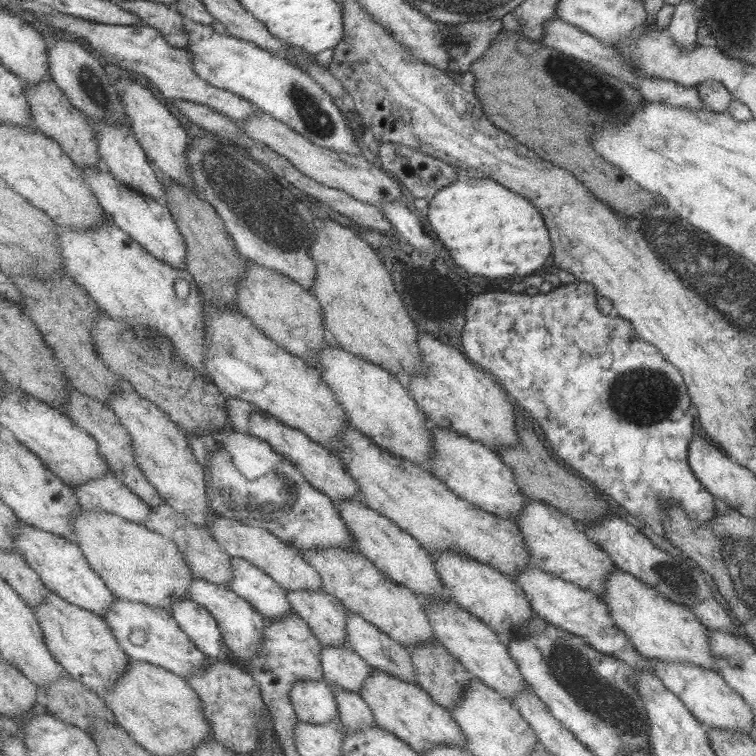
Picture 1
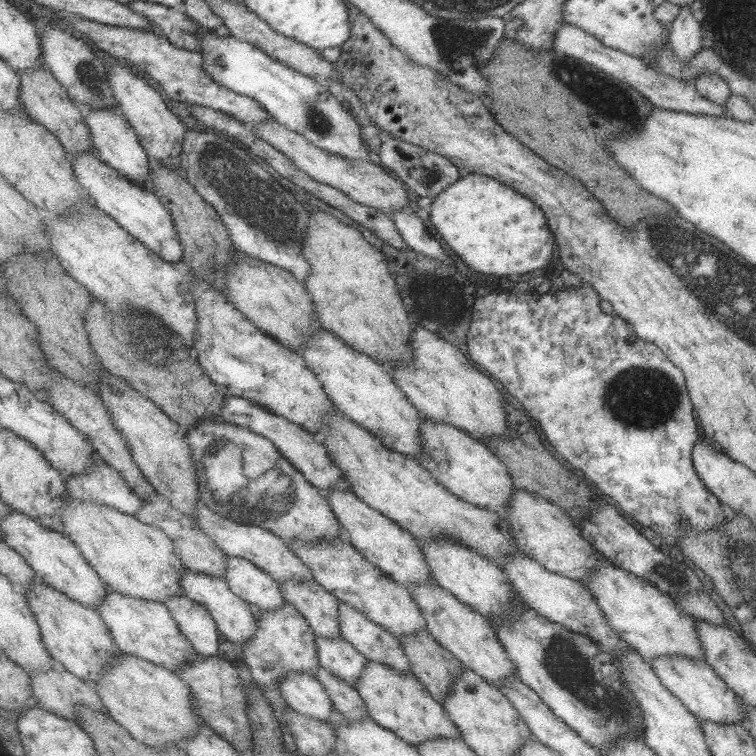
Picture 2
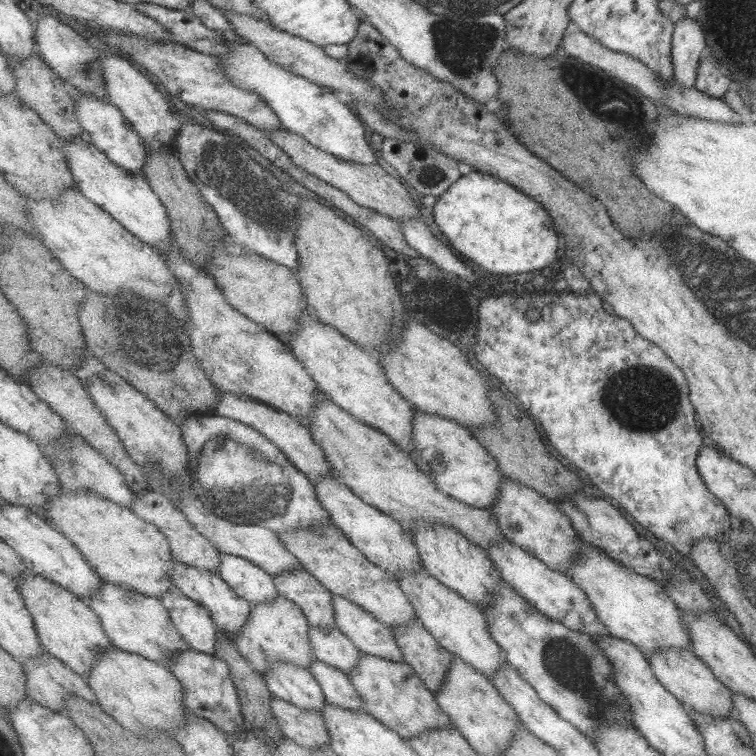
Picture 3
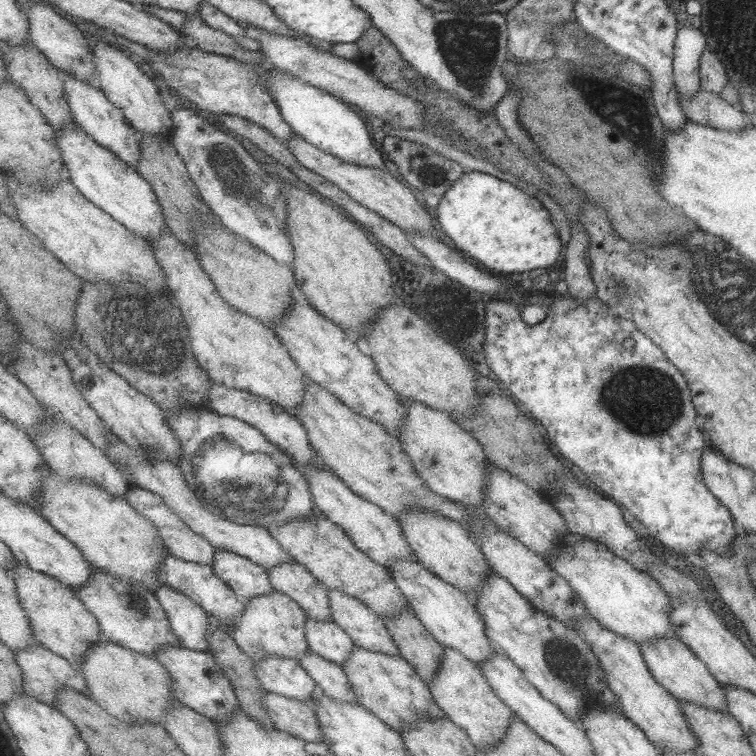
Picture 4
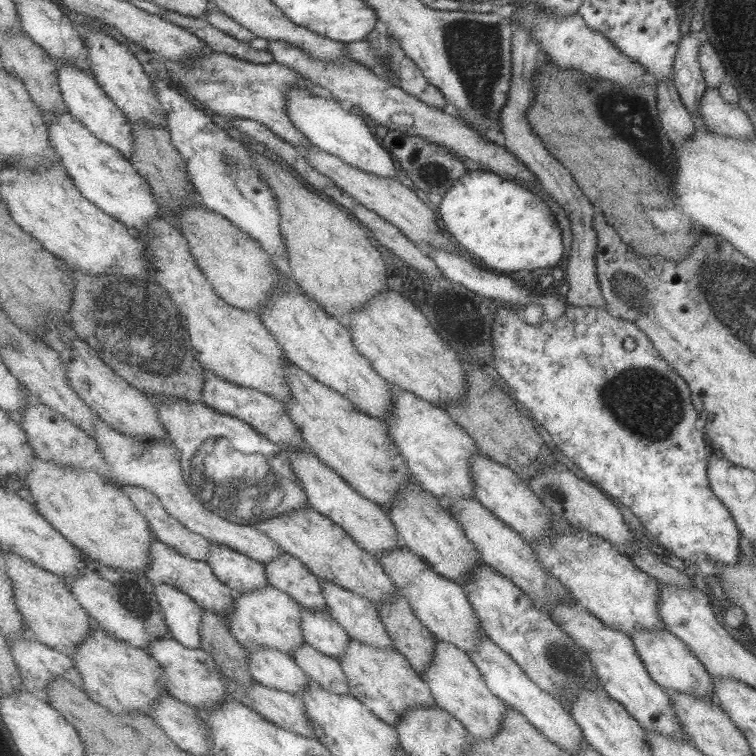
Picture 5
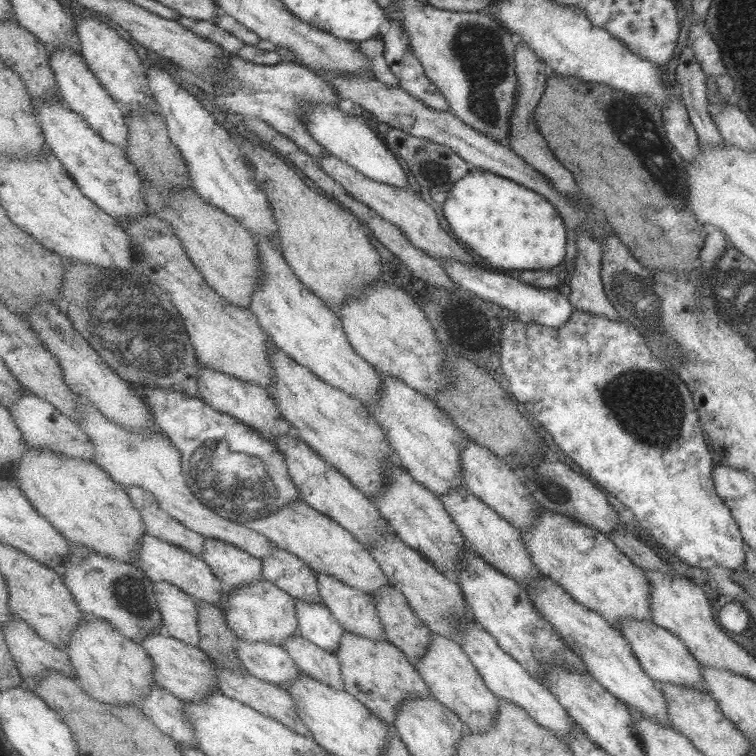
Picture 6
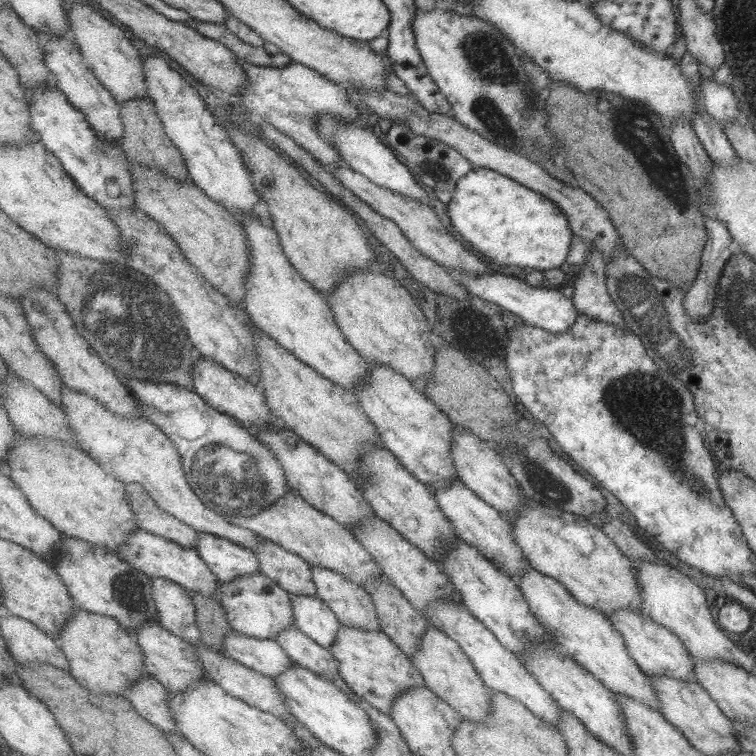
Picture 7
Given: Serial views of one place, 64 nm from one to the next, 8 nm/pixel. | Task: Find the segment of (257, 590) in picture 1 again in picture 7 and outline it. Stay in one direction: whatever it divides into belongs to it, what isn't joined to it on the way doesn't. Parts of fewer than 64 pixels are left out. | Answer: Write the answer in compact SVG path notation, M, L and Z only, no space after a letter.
M199 533L197 549L223 584L261 570L256 551L211 533Z

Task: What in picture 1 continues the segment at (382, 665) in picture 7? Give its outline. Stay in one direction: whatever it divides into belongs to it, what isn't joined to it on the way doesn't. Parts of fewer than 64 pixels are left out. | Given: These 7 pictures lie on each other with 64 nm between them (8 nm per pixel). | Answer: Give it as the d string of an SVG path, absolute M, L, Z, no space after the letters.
M375 669L361 694L374 712L377 725L407 741L417 752L425 754L439 745L468 746L465 733L450 712L417 683L400 680L383 670Z

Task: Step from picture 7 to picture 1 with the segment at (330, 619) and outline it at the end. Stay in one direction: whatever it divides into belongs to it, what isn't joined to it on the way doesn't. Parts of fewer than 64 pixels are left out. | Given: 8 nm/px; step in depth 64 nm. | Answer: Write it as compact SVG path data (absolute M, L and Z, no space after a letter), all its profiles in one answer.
M349 644L341 647L324 646L323 668L323 680L327 681L331 688L343 687L347 691L357 693L363 691L375 670Z

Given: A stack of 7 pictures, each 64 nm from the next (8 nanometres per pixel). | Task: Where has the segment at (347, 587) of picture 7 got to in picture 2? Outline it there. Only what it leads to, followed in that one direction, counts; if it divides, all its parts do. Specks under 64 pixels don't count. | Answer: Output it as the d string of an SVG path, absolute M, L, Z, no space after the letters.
M341 601L342 637L355 645L369 661L388 664L400 672L411 672L411 660L401 641L365 613Z

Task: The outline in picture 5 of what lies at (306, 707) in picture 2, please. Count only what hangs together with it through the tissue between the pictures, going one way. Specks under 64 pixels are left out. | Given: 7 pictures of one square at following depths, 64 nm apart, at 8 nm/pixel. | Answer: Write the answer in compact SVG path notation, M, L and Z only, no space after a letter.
M261 648L260 650L256 650L256 652L250 652L248 659L251 676L255 678L255 681L259 681L259 683L263 683L263 685L269 686L269 688L275 688L301 696L303 695L303 691L307 690L307 685L313 681L310 676L301 669L301 666L299 666L294 656L280 652L275 648Z

